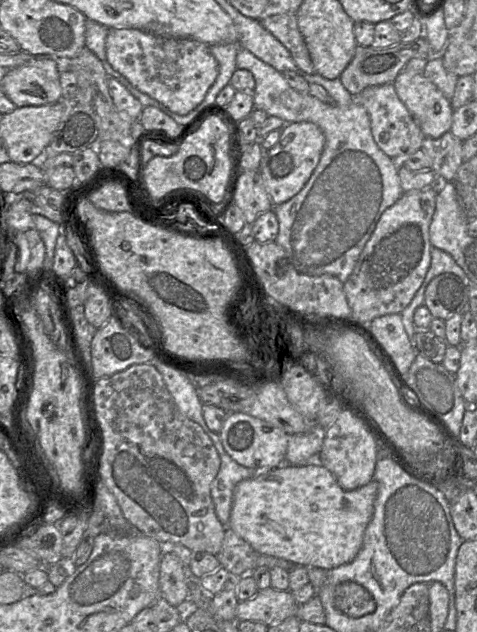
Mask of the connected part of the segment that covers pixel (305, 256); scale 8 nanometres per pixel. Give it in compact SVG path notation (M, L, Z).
M241 48L236 56L236 66L237 69L246 69L249 70L255 79L255 88L253 91L254 98L254 109L264 110L269 116L276 116L284 120L286 123L294 123L294 122L312 122L316 124L325 135L325 145L320 158L320 161L312 173L312 176L305 184L305 186L297 193L294 197L289 199L288 201L281 203L279 205L274 205L272 202L272 209L268 211L273 211L278 220L279 230L278 235L276 237L275 242L282 246L286 251L291 263L295 267L295 269L303 274L307 275L322 275L322 274L330 274L337 277L341 282L345 282L350 274L352 273L354 266L365 246L369 238L371 237L377 222L379 221L382 213L395 204L399 198L404 194L404 191L400 185L400 180L398 176L398 163L387 156L376 144L372 131L371 131L371 121L369 114L366 108L361 105L359 102L354 101L352 104L348 106L333 106L327 103L324 103L317 99L316 97L311 96L310 94L303 94L295 89L293 89L286 79L283 76L283 73L277 71L271 65L263 62L259 58L257 58L250 51Z

